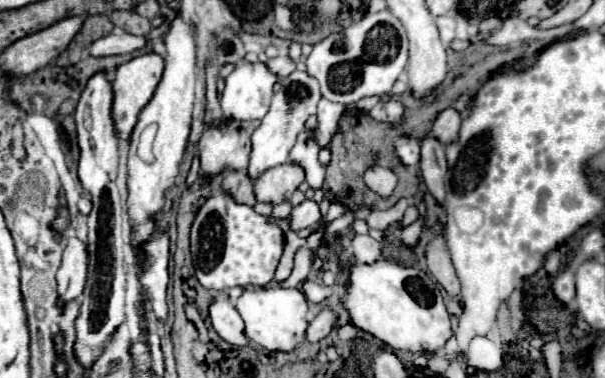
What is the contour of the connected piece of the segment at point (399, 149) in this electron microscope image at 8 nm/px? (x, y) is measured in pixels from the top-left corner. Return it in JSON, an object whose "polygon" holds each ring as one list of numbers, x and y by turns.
{"polygon":[[400,136,394,142,394,150,396,150,396,156,400,158,400,162,406,168,414,168,420,162,420,144,418,144,418,138]]}

